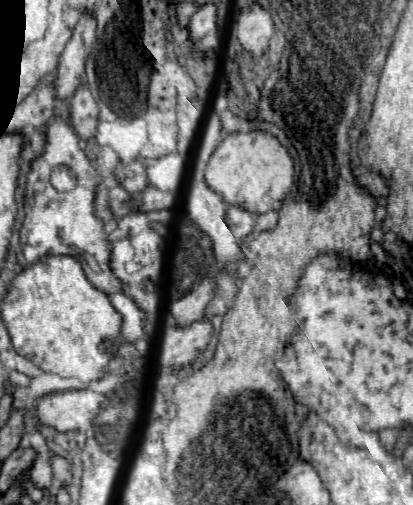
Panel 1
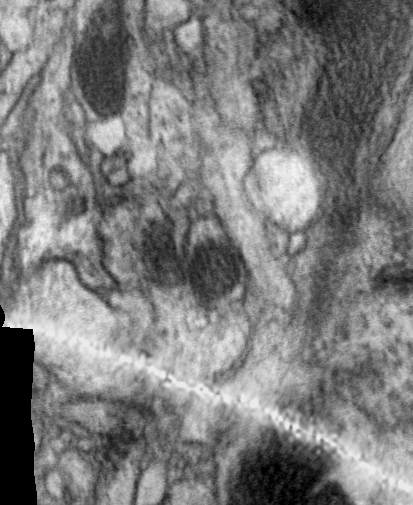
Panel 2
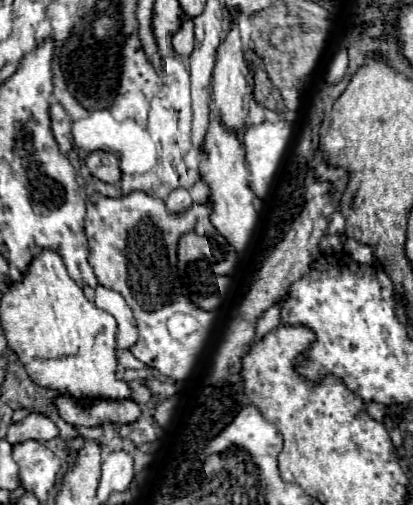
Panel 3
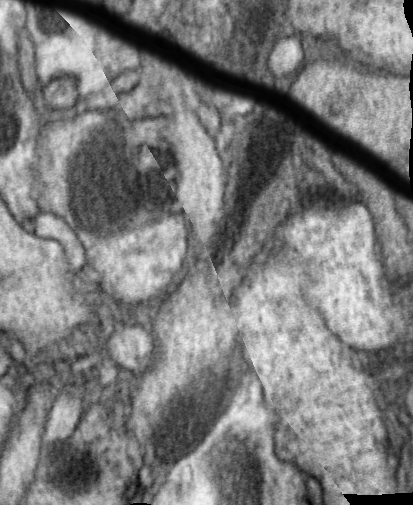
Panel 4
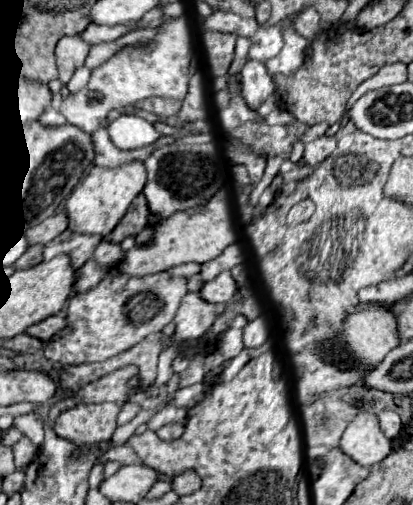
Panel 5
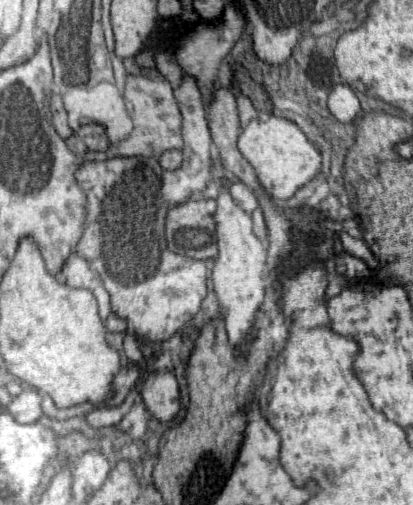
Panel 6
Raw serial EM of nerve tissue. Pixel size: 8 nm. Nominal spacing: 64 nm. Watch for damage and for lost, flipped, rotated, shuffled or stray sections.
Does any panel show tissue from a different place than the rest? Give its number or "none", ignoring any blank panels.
5

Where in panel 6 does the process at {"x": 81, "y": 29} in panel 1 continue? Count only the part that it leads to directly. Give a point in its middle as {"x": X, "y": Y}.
{"x": 27, "y": 180}

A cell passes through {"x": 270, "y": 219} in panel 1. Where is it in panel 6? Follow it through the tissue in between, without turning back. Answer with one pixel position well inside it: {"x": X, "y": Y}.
{"x": 260, "y": 228}

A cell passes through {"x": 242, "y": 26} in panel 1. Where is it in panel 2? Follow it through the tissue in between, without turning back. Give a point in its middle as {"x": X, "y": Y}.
{"x": 282, "y": 53}

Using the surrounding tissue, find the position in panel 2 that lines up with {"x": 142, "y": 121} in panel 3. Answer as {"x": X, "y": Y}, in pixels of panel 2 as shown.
{"x": 143, "y": 121}

